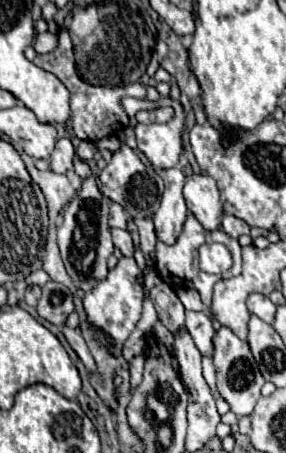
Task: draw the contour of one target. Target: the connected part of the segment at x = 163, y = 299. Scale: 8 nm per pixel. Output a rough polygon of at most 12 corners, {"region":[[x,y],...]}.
{"region":[[159,284],[151,302],[161,324],[179,334],[185,330],[185,308],[173,288]]}

